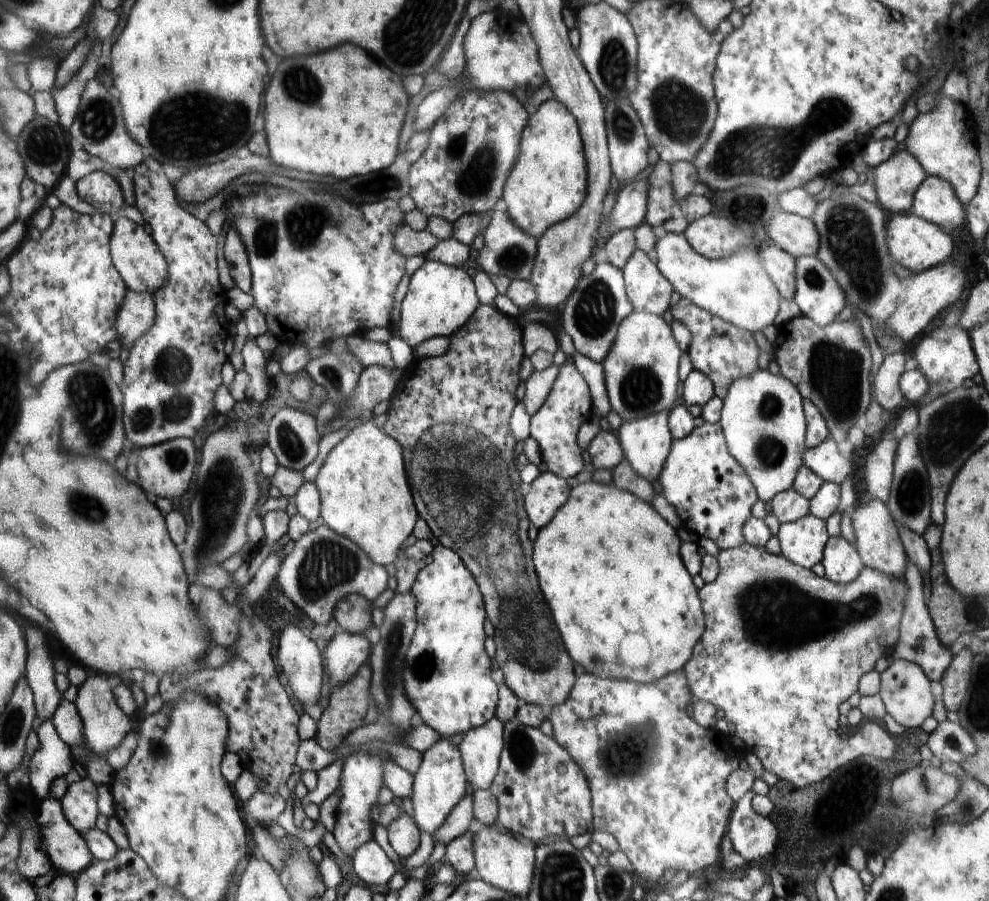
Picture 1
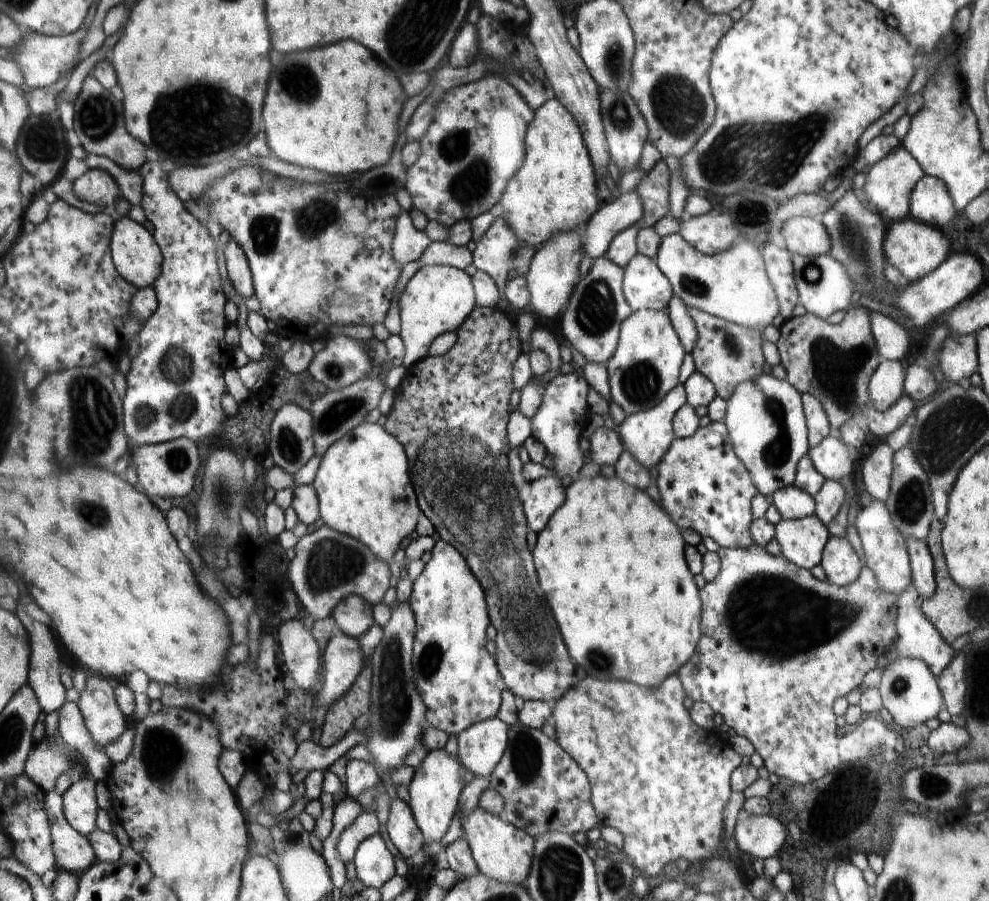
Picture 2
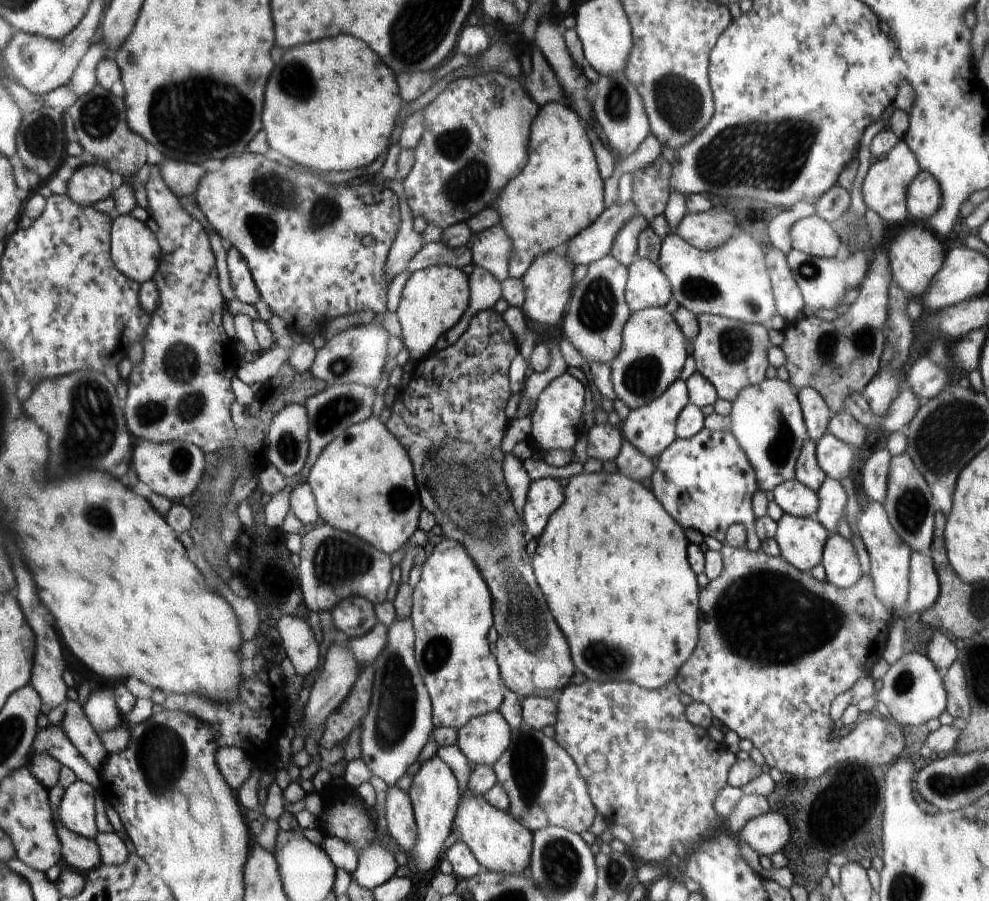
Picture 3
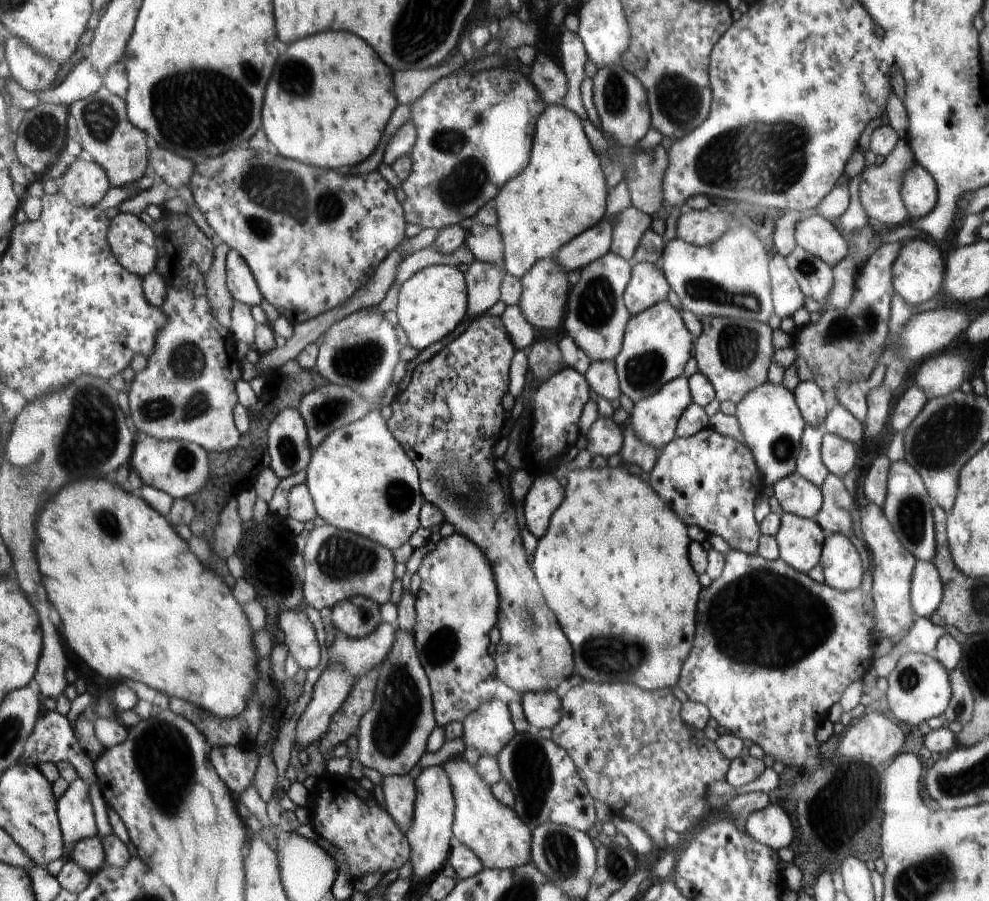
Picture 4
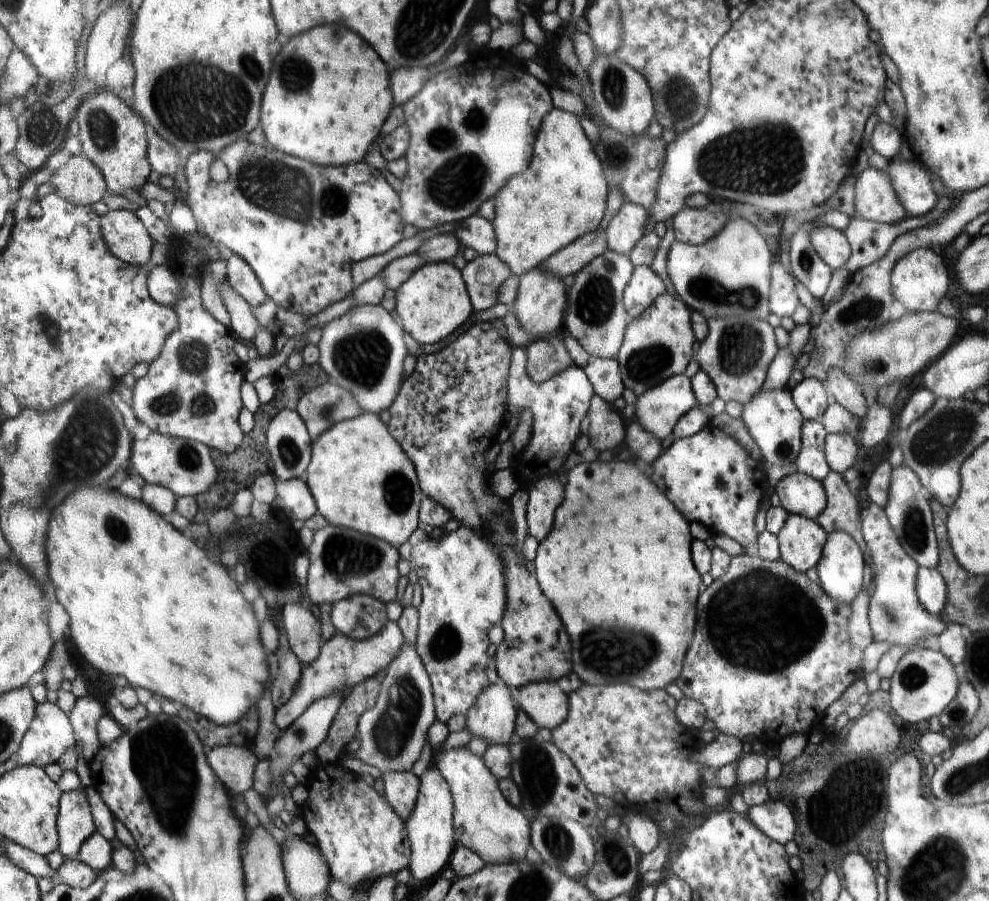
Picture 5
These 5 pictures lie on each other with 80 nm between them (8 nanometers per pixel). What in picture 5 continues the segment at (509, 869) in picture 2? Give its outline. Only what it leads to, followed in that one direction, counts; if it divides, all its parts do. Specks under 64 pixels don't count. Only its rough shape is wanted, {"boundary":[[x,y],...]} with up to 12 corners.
{"boundary":[[468,746],[434,751],[459,845],[528,858],[530,820]]}

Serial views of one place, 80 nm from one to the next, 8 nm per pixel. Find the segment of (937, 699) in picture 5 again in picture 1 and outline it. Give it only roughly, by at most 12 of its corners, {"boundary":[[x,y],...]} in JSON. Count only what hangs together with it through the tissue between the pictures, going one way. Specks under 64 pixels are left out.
{"boundary":[[892,659],[881,673],[886,712],[907,729],[932,714],[929,677]]}

